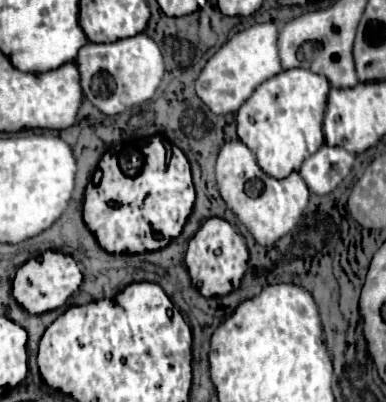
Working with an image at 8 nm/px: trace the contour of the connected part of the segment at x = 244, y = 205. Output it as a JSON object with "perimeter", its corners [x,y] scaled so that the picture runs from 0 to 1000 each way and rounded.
{"perimeter":[[[619,348],[588,353],[567,378],[562,463],[583,507],[640,562],[640,572],[655,582],[655,592],[676,612],[707,612],[707,602],[718,602],[723,592],[733,592],[744,577],[754,577],[769,562],[775,542],[785,537],[795,517],[801,483],[806,483],[801,468],[790,463],[790,448],[775,438],[775,428],[754,428],[733,448],[692,438],[666,413],[650,373]]]}

